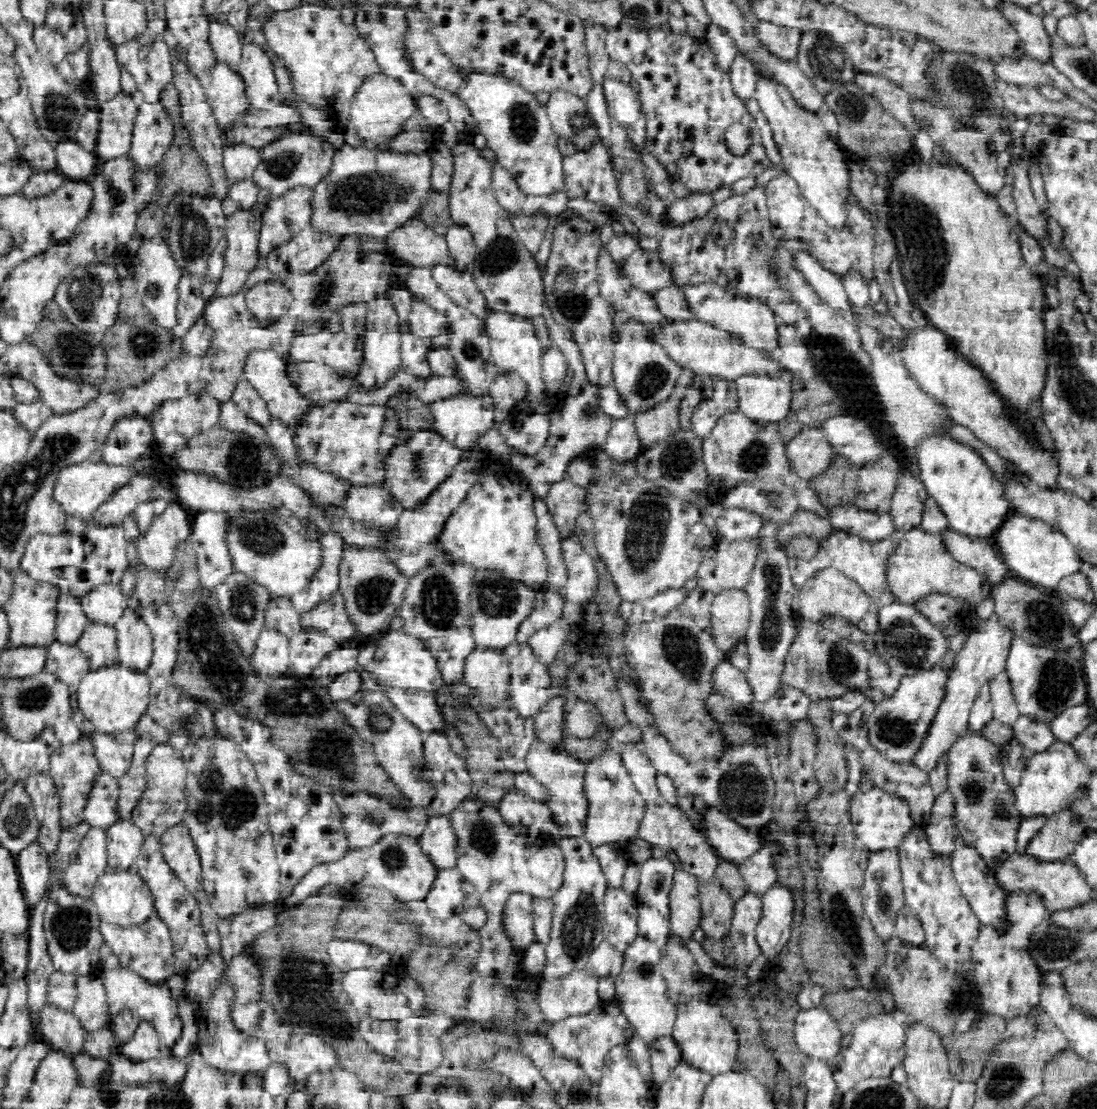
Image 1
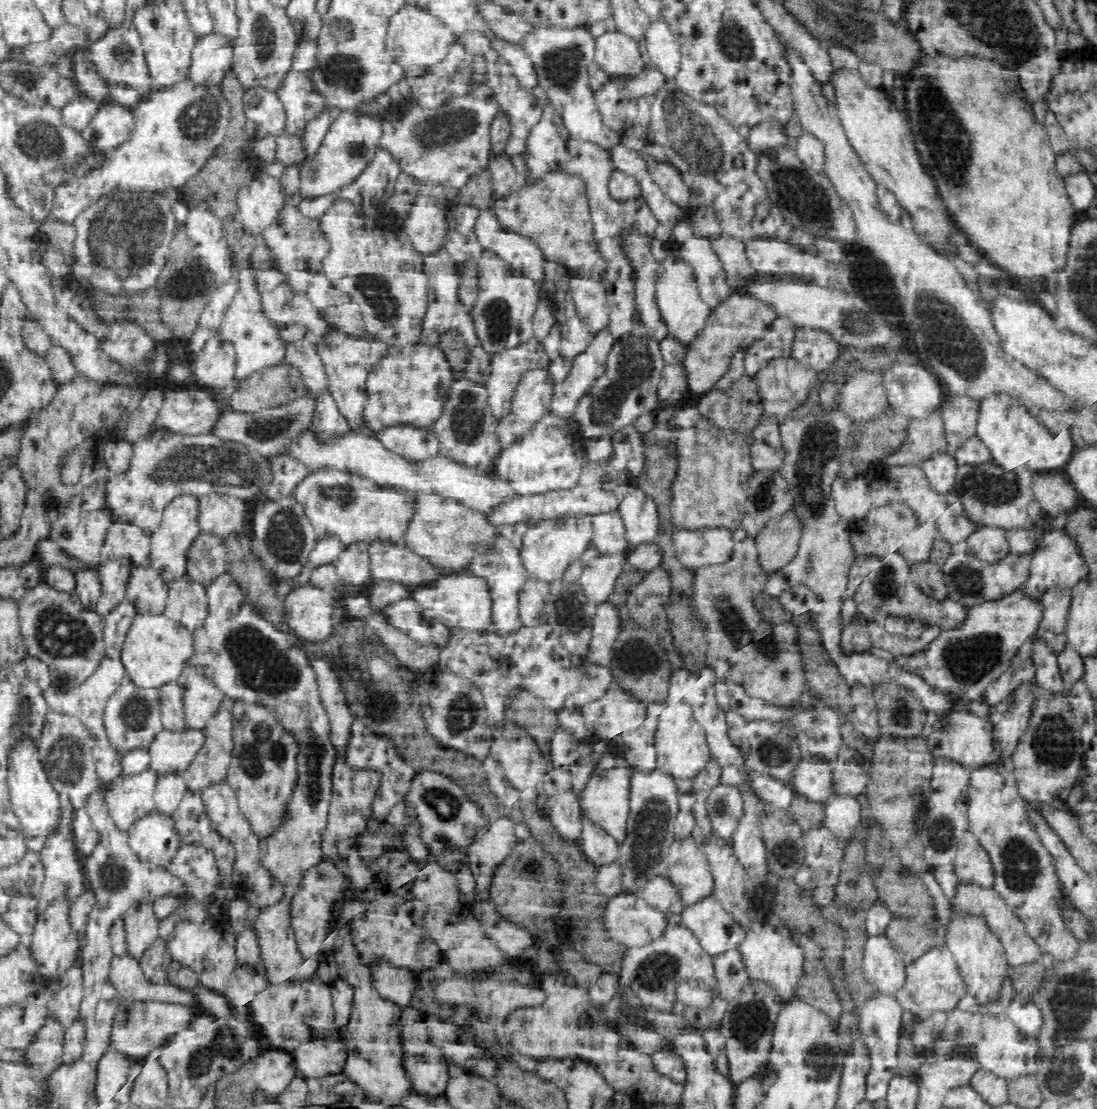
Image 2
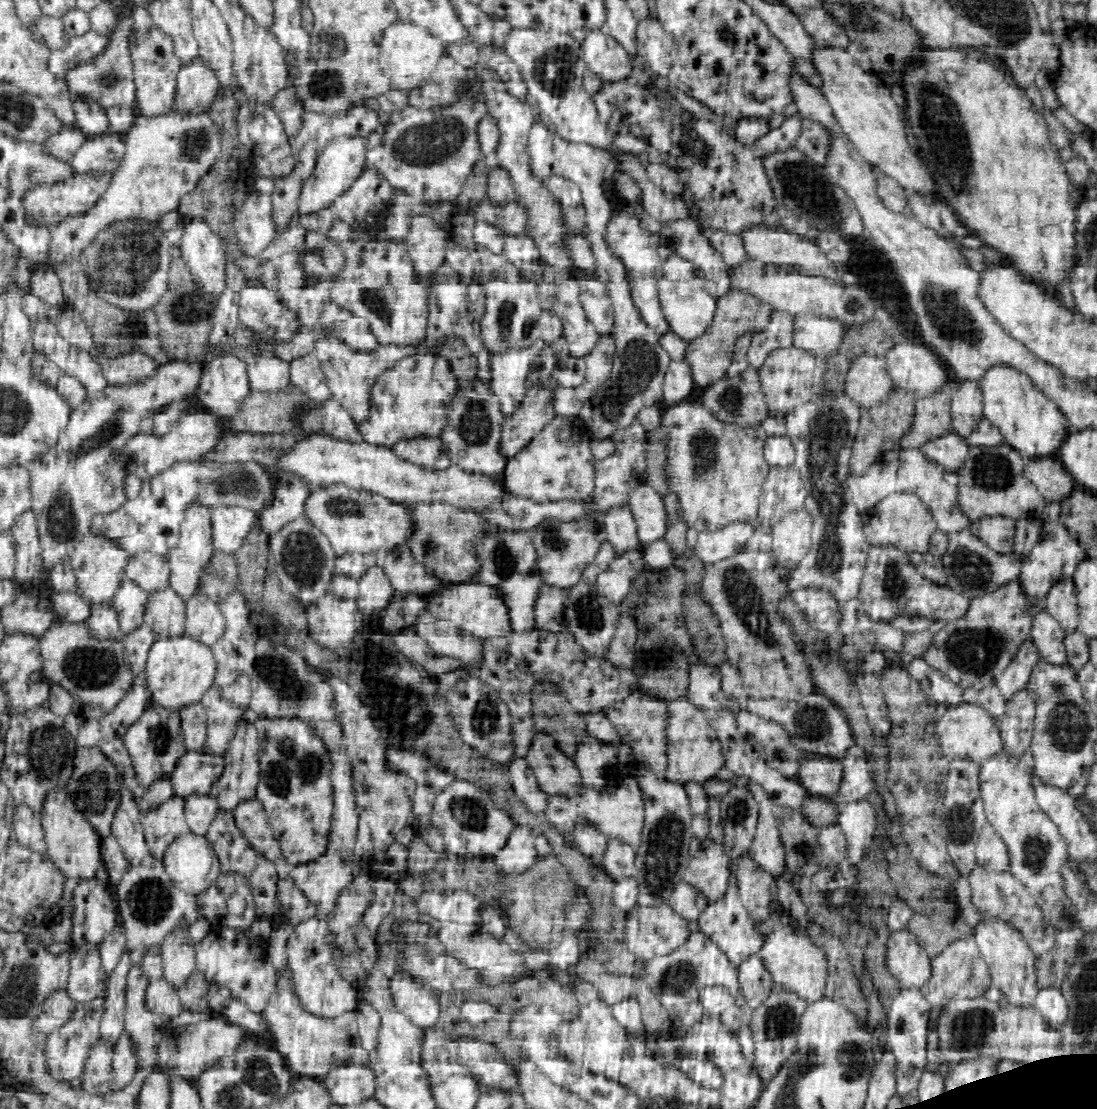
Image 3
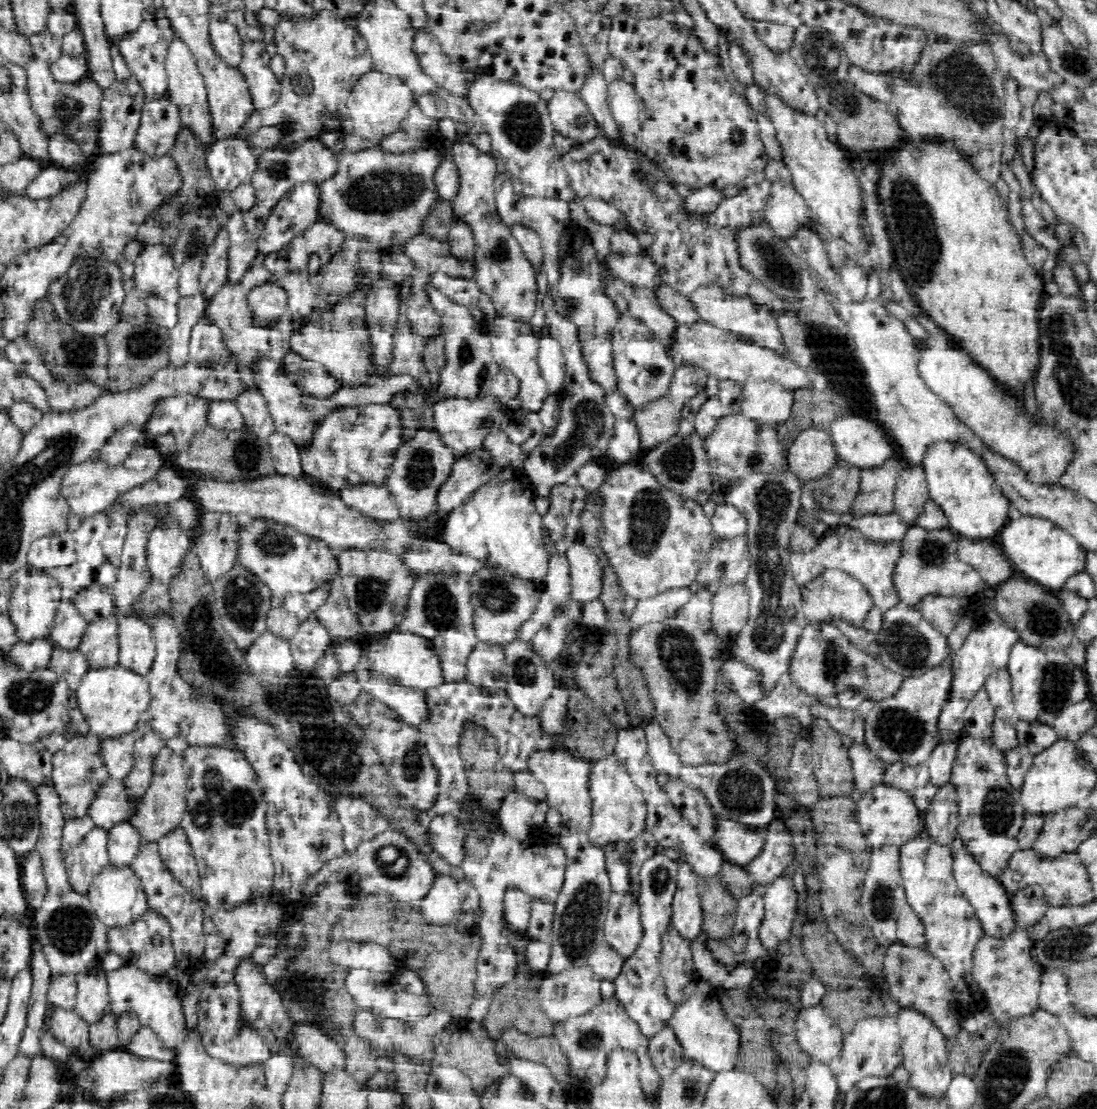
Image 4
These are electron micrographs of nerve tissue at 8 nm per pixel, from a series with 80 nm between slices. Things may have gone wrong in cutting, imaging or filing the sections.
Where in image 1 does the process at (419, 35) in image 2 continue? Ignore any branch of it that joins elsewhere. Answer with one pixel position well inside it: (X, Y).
(383, 105)

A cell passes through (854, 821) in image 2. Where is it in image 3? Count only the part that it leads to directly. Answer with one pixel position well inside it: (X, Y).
(858, 819)

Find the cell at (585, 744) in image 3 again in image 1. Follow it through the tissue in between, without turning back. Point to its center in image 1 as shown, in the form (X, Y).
(525, 815)

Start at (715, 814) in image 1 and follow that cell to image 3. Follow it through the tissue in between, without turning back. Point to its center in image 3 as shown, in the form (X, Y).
(821, 777)

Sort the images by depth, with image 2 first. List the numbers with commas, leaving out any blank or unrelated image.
2, 3, 4, 1

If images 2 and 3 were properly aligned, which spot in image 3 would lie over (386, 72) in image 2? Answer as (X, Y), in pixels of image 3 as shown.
(377, 84)

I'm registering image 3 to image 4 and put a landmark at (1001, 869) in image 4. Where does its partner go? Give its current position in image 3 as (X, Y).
(1077, 784)

